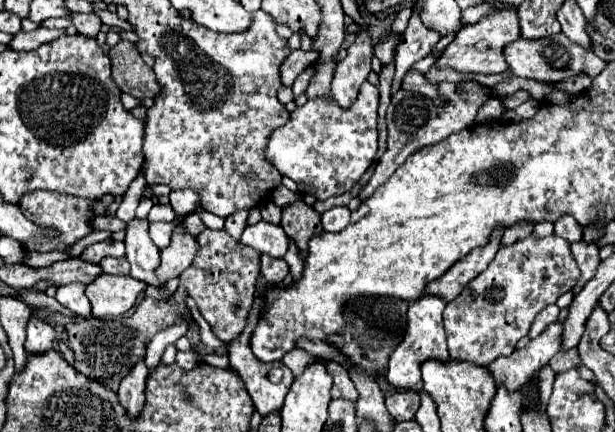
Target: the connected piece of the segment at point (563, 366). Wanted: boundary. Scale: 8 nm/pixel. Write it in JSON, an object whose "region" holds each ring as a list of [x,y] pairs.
{"region":[[[568,349],[568,351],[560,351],[558,355],[554,355],[554,359],[550,359],[550,367],[554,369],[554,373],[560,371],[568,371],[568,369],[578,369],[582,363],[578,359],[578,351],[576,349]]]}

